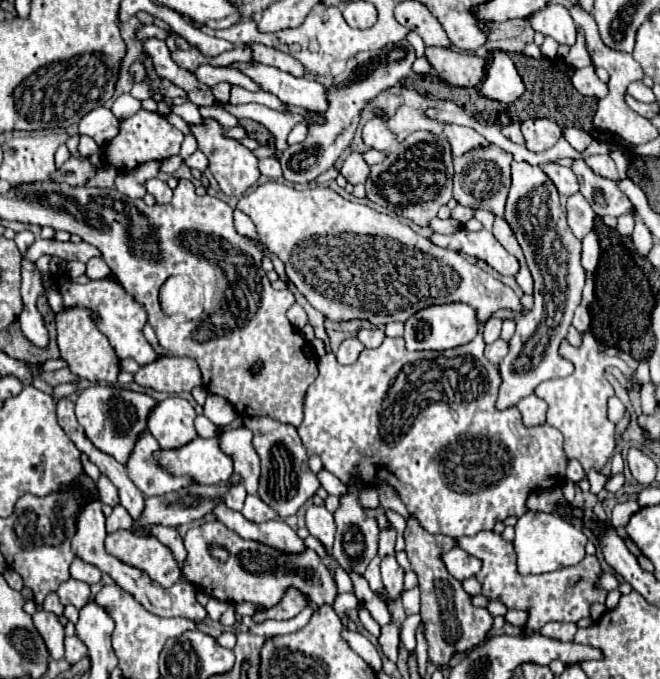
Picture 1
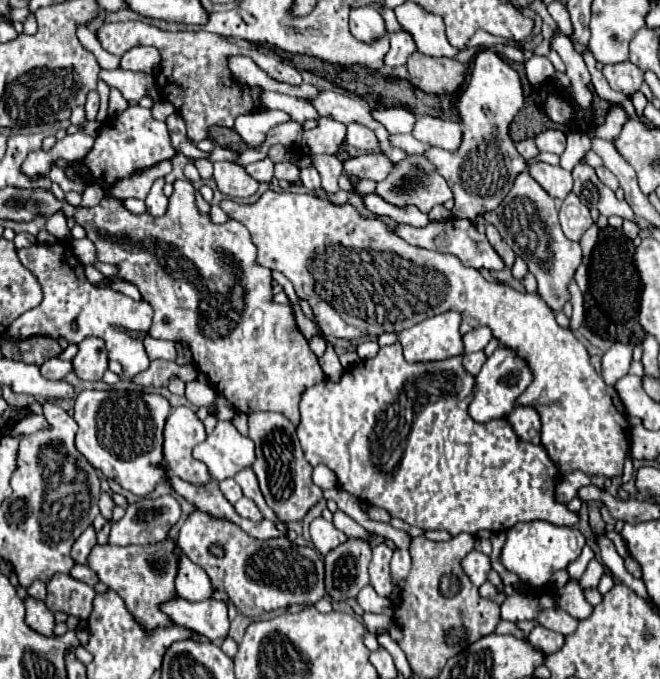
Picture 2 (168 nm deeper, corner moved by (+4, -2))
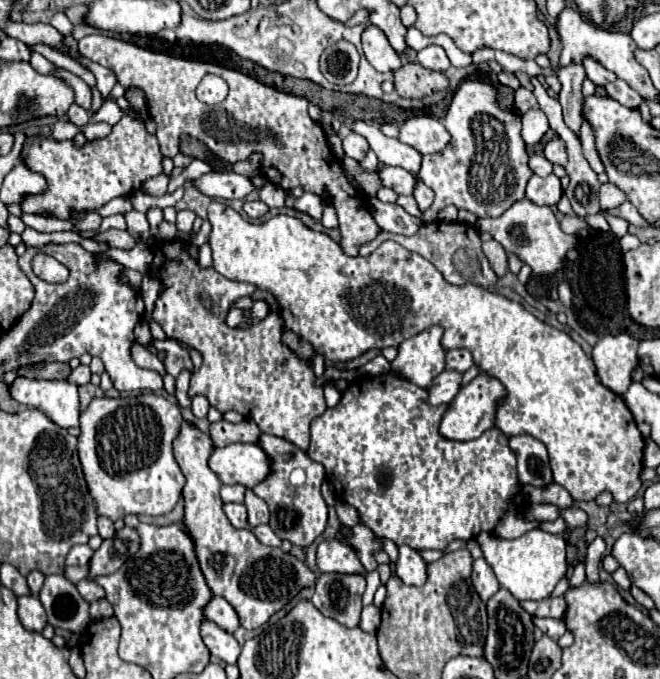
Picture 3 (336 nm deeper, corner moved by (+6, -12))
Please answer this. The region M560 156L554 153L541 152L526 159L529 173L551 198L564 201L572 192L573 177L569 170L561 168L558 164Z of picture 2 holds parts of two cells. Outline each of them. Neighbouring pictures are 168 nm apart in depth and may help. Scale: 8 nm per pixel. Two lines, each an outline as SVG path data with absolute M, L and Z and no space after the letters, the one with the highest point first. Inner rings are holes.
M541 152L538 155L533 156L532 159L526 159L528 167L533 166L535 163L545 163L551 165L558 165L560 161L560 156L554 153Z
M535 163L529 167L529 173L546 190L546 193L550 194L551 198L564 201L572 192L572 173L559 165Z

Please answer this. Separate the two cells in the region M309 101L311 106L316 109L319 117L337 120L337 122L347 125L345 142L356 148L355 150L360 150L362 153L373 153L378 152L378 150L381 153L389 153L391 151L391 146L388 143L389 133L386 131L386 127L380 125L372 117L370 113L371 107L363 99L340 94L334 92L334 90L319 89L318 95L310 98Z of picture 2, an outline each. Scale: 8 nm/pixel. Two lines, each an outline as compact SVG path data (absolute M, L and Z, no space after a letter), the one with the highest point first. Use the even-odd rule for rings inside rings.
M319 89L318 95L310 98L309 101L311 106L316 109L319 117L337 120L337 122L345 125L356 122L368 126L378 137L379 152L389 153L391 151L391 146L388 143L389 133L386 131L386 127L380 125L372 117L371 107L363 99L340 94L334 90Z
M356 122L347 124L345 142L362 153L373 153L379 150L378 137L372 129Z

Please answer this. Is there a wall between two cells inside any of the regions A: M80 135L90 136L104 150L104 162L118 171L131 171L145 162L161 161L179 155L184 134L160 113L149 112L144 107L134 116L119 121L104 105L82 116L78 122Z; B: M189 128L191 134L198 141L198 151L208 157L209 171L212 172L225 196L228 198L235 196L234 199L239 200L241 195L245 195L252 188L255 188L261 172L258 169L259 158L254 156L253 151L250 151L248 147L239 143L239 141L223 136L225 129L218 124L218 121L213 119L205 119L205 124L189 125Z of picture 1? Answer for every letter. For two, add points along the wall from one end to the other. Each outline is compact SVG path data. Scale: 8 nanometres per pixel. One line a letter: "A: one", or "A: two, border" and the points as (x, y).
A: two, border (120, 121), (117, 133), (102, 147)
B: one

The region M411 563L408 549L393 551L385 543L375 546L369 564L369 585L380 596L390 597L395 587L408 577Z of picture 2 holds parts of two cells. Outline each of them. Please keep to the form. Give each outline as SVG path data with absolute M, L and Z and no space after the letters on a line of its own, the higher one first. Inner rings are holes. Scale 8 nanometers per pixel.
M386 544L375 546L369 564L369 585L377 594L390 597L396 585L391 581L390 561L394 551Z
M396 549L390 561L391 581L394 585L400 585L408 577L411 570L411 556L408 549Z

